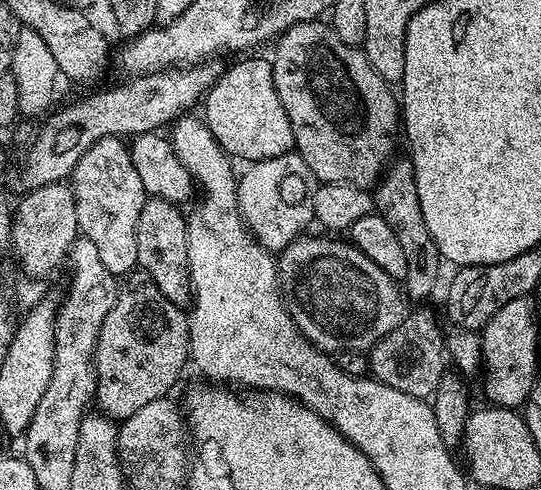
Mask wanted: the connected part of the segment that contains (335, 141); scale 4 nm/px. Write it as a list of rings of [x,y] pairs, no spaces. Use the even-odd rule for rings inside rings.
[[[323,21],[294,23],[289,30],[284,31],[282,35],[274,40],[273,46],[275,46],[275,55],[272,54],[270,60],[273,69],[273,81],[277,85],[277,97],[281,97],[281,105],[285,105],[285,113],[289,117],[289,125],[295,138],[294,150],[303,158],[305,165],[309,165],[309,169],[315,174],[320,183],[348,183],[349,185],[365,188],[370,188],[378,183],[379,176],[383,174],[387,164],[391,162],[396,154],[395,134],[400,134],[401,131],[401,103],[396,92],[395,95],[391,92],[394,91],[392,84],[385,82],[375,72],[373,65],[369,65],[367,55],[360,48],[345,45],[345,41],[341,41],[341,37],[337,37],[335,30]]]

